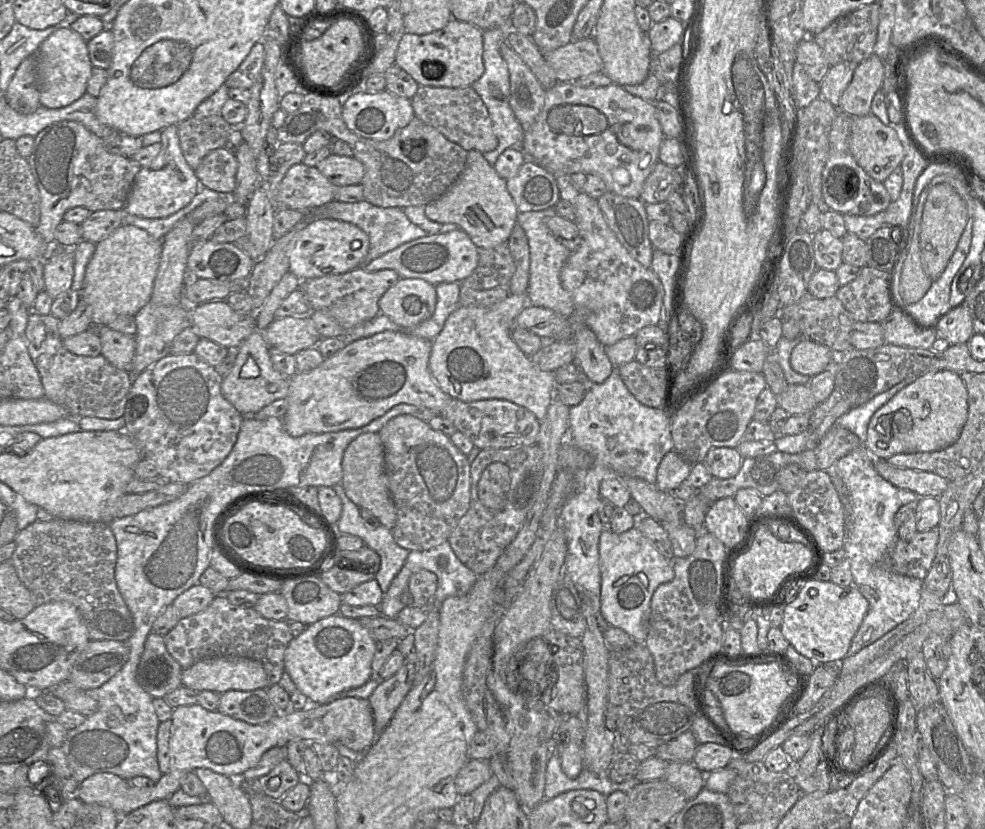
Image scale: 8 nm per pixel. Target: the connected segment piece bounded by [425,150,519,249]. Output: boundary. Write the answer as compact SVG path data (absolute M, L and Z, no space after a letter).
M476 150L467 153L466 165L457 180L439 198L425 205L425 215L440 224L451 223L463 230L478 249L487 249L508 241L517 223L519 210L504 180Z

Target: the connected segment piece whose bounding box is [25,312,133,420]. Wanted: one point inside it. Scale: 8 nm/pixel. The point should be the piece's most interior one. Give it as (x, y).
(84, 386)

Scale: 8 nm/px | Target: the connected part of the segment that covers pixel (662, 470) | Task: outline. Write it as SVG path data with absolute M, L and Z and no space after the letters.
M672 450L661 460L657 469L656 486L664 492L673 492L689 476L692 464Z

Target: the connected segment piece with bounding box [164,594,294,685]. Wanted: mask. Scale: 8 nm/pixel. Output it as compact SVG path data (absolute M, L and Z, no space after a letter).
M218 594L203 611L181 618L164 641L182 669L213 657L245 657L259 661L267 673L268 685L274 685L285 672L284 654L293 638L289 621L267 619L254 608L236 606L225 594Z

